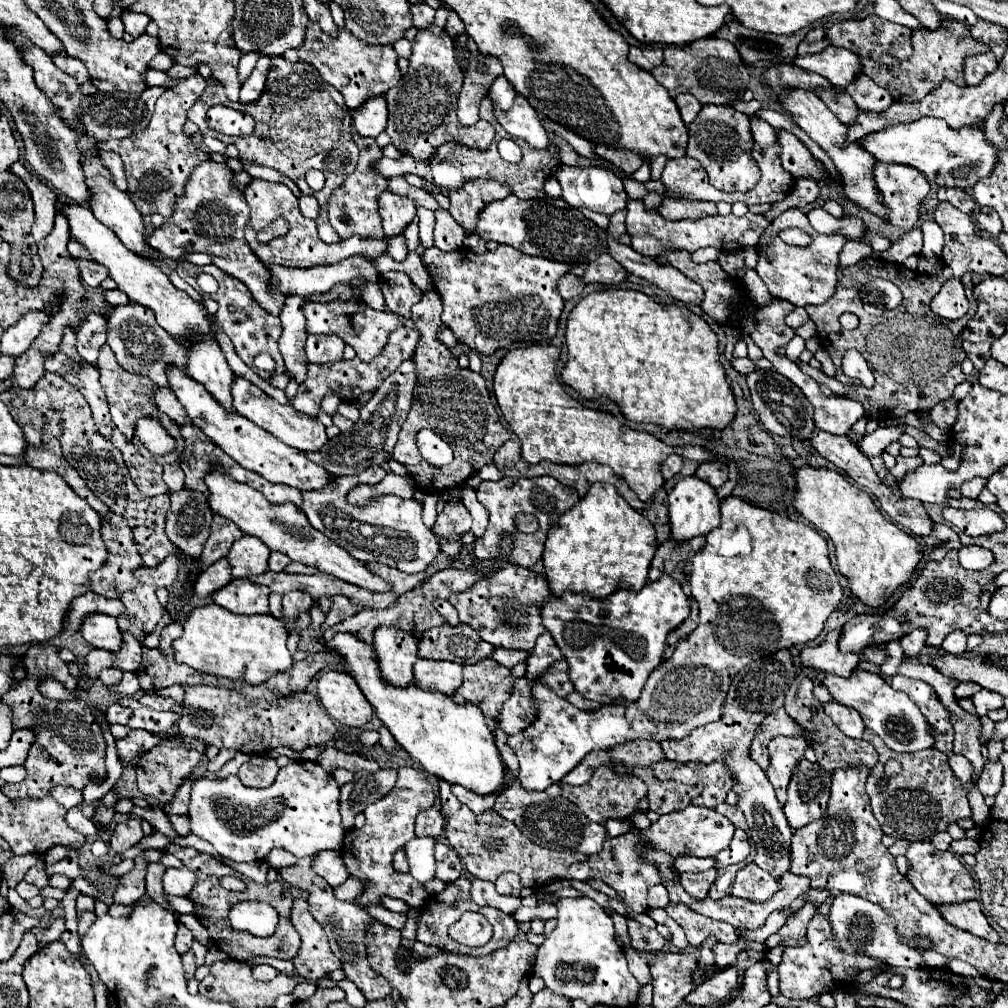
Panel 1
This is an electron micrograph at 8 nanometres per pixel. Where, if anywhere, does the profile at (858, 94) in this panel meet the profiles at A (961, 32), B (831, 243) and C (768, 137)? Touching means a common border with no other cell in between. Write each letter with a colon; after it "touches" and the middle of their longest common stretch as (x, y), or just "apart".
A: touches (879, 85)
B: apart
C: apart

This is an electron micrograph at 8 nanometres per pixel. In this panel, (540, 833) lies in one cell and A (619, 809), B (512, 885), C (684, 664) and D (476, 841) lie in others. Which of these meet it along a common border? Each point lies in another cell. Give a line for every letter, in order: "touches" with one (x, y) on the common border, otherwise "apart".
A: touches (580, 809)
B: apart
C: touches (527, 789)
D: touches (532, 840)

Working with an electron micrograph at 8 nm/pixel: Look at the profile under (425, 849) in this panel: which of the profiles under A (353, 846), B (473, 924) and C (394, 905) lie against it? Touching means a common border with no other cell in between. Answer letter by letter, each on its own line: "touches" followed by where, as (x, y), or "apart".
A: touches (415, 879)
B: apart
C: apart

